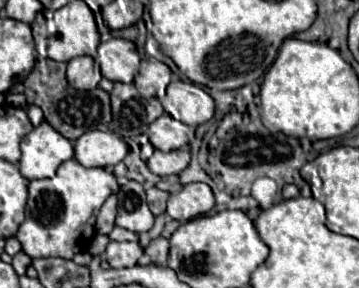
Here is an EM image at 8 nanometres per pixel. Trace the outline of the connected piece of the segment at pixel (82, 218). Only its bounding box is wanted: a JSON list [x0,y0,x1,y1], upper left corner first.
[16,159,118,259]

